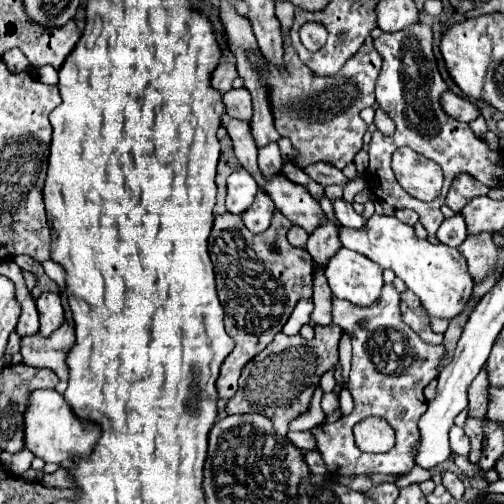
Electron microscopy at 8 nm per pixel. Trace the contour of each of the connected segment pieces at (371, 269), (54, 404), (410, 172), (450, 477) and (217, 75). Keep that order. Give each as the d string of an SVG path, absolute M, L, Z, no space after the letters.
M340 248L336 256L330 258L326 278L336 298L356 306L374 304L384 286L382 268L364 254L356 254L348 248Z
M36 390L28 398L28 408L24 412L24 448L44 462L60 464L72 456L88 456L98 436L100 432L94 426L84 428L56 390Z
M398 148L392 156L392 170L398 184L414 198L432 202L442 188L442 170L436 162L416 154L412 148Z
M444 472L442 474L442 484L446 486L446 490L454 496L454 498L462 498L464 496L464 484L460 482L460 478L456 476L456 474L452 474L452 472Z
M222 62L216 66L216 70L212 72L212 88L216 88L218 92L228 92L232 88L232 80L238 76L236 66L234 64L224 64Z

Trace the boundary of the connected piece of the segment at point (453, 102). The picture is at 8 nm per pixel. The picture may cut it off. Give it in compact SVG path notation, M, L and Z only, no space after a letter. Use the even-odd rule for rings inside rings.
M450 90L440 96L440 106L444 108L444 112L448 116L452 116L454 120L460 120L460 122L472 122L480 116L480 110L474 104L470 104L468 100L452 94Z

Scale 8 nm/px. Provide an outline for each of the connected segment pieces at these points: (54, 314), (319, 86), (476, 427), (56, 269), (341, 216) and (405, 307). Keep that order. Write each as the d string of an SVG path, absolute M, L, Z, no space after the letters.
M42 292L36 298L36 308L40 316L40 334L50 336L64 322L64 310L62 310L60 296L56 292Z
M288 2L278 4L278 20L284 38L284 62L282 66L270 64L260 52L248 52L248 62L260 72L264 86L268 88L268 102L274 116L274 126L280 136L290 138L296 158L294 164L306 168L314 162L328 162L336 168L352 164L354 156L362 150L362 140L368 124L360 118L360 110L372 106L374 98L374 44L372 38L364 40L362 48L352 56L336 76L316 76L306 64L300 62L290 42L290 28L294 20L294 6Z
M468 418L466 426L464 426L464 432L472 440L472 452L470 452L468 460L478 462L480 450L482 450L482 440L484 440L484 418Z
M52 260L44 262L42 266L44 266L44 272L58 284L58 290L60 290L60 294L62 294L62 290L64 290L64 272L62 272L62 268L60 268L58 264L54 264Z
M340 198L340 200L336 200L332 206L334 206L334 214L336 214L336 218L340 220L340 224L342 224L344 228L352 228L352 230L356 230L356 228L364 228L366 218L360 216L360 214L356 214L354 208L352 208L352 204L348 204L348 202L344 202L344 200Z
M406 290L402 294L402 302L400 302L400 308L402 308L402 320L416 332L420 334L420 338L428 344L442 344L442 336L440 334L434 334L432 328L430 328L430 318L428 314L424 312L424 306L420 310L420 300L414 292Z

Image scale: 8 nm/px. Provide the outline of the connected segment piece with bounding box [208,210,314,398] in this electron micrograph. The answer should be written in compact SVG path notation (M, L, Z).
M274 210L272 224L262 234L252 234L236 214L222 214L214 220L214 228L208 238L208 252L216 272L218 298L226 312L226 332L236 342L236 348L222 364L216 382L220 398L234 396L244 364L248 364L248 360L252 360L274 340L298 300L312 296L312 258L306 250L294 248L288 242L288 230L290 222L280 210Z

